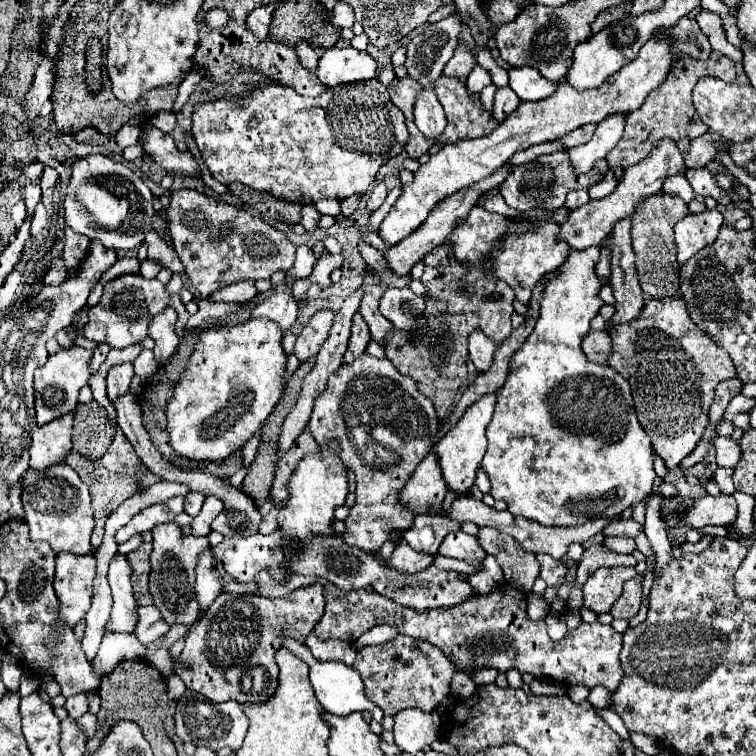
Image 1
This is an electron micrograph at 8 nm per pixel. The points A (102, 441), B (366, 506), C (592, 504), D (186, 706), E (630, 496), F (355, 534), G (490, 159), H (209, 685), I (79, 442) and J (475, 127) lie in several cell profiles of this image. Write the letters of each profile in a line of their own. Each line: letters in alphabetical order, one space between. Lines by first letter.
A I
B F
C E
D
G
H
J

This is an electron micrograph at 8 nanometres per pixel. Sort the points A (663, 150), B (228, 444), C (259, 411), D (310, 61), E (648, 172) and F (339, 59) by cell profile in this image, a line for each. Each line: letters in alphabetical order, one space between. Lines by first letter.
A E
B C
D
F

